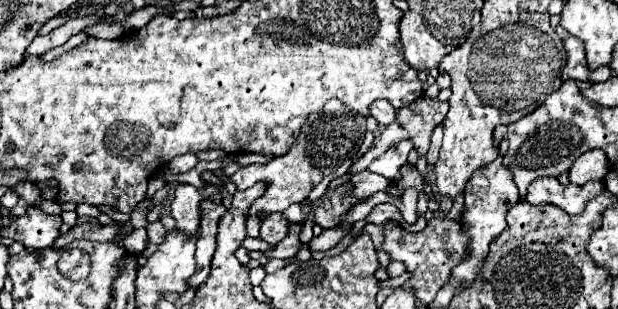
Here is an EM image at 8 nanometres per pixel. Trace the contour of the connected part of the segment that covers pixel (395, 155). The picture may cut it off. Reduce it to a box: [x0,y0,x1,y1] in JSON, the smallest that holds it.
[367,140,413,180]

